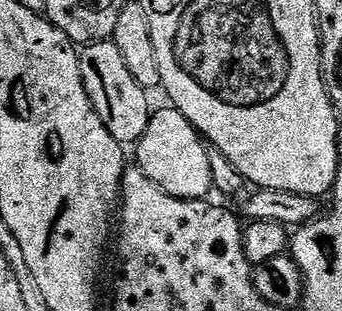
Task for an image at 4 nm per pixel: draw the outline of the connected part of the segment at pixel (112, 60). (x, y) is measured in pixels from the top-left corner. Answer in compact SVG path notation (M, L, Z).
M112 39L86 44L80 49L79 55L85 89L99 118L103 118L103 126L111 130L111 138L115 138L115 142L123 146L136 145L149 125L150 93L141 88L135 78L131 78L131 70L127 70L127 62L123 62L123 54L119 54L119 46L115 46Z

